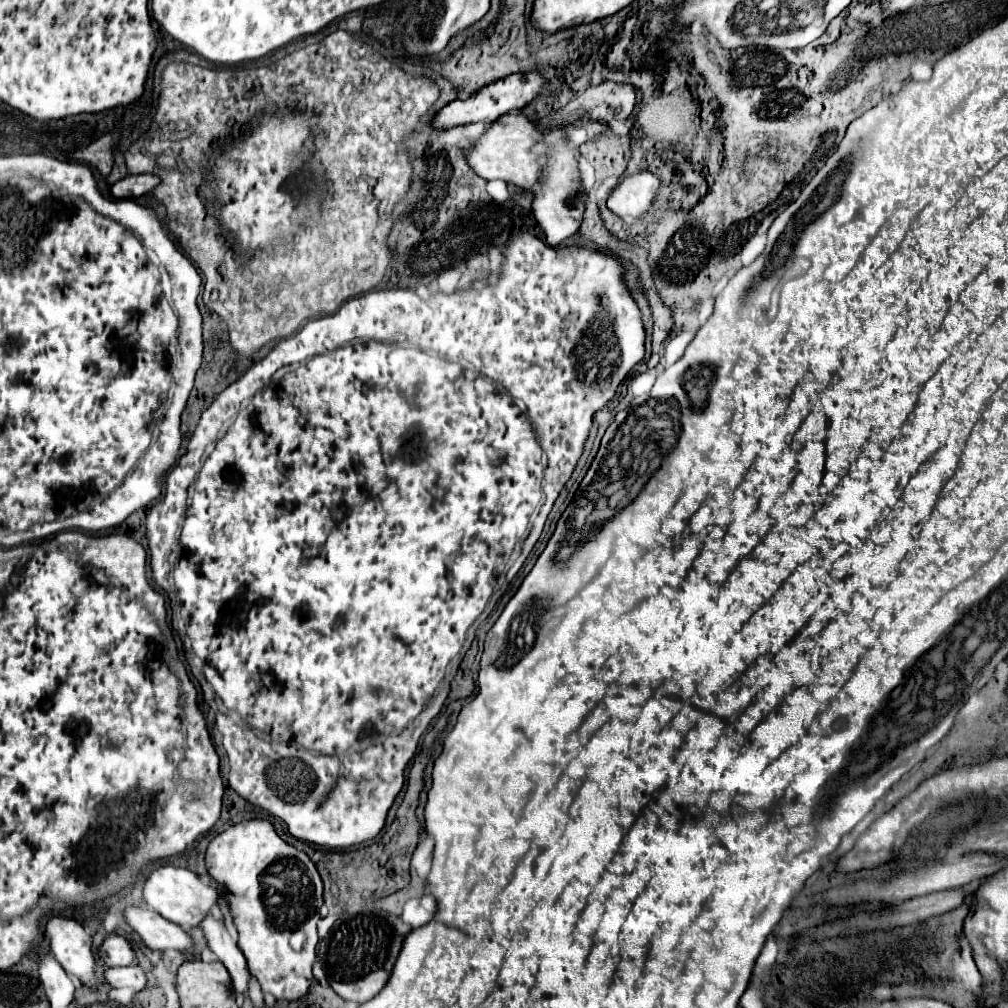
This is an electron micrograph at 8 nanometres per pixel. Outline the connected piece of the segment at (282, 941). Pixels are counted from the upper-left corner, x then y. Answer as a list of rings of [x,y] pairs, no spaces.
[[[253,819],[243,821],[227,831],[219,833],[207,847],[207,871],[209,875],[227,891],[231,915],[235,919],[235,927],[239,931],[239,941],[231,937],[227,931],[221,915],[209,913],[209,917],[201,923],[201,929],[207,937],[211,951],[219,957],[219,961],[227,967],[233,991],[237,995],[245,995],[249,989],[251,975],[259,981],[263,993],[271,993],[277,1001],[299,1001],[307,995],[307,989],[313,981],[311,967],[315,961],[315,947],[317,947],[317,921],[319,921],[319,905],[323,905],[323,883],[313,865],[313,861],[293,845],[287,845],[273,829],[269,821]]]

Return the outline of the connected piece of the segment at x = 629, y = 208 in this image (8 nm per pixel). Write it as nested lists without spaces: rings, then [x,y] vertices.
[[[639,171],[635,175],[627,175],[611,191],[607,207],[621,219],[627,221],[641,219],[651,209],[659,187],[661,181],[651,171]]]

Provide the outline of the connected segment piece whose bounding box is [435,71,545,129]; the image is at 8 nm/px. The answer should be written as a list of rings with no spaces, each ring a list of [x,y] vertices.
[[[529,71],[529,73],[513,73],[505,79],[499,79],[483,89],[479,89],[477,93],[473,93],[469,99],[455,99],[453,103],[449,103],[447,107],[443,107],[437,117],[435,117],[435,127],[437,129],[449,129],[455,125],[469,125],[469,123],[477,123],[477,121],[497,121],[499,117],[503,117],[503,113],[511,113],[511,111],[519,111],[525,105],[529,105],[531,101],[535,101],[541,93],[545,85],[545,79],[537,73],[537,71]]]

